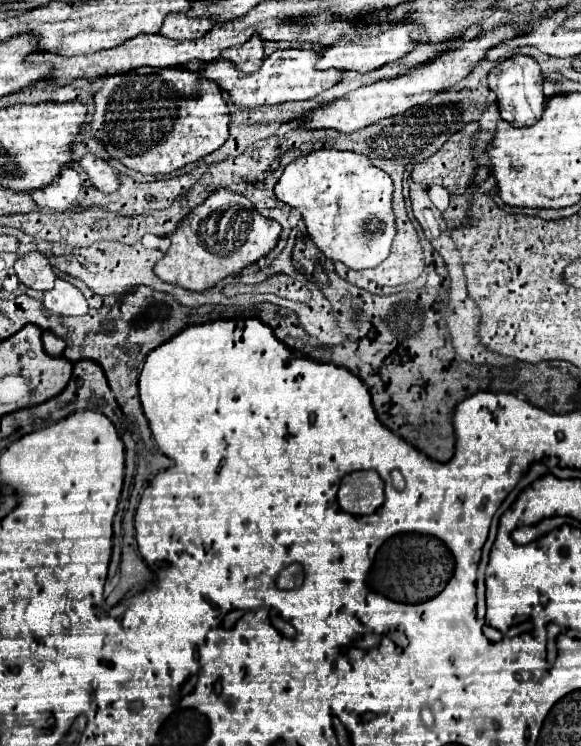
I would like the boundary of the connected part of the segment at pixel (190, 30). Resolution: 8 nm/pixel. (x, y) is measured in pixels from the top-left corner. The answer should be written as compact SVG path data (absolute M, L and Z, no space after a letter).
M170 12L160 28L160 34L174 40L192 40L202 38L210 28L214 20L208 16L188 16L184 12Z

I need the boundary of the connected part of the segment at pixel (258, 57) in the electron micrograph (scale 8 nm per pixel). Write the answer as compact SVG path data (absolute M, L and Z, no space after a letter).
M252 34L250 40L246 40L242 46L226 48L222 58L234 62L242 72L256 72L264 60L264 42L258 34Z

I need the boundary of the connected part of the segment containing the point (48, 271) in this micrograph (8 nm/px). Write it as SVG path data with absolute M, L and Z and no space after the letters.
M28 252L14 264L16 276L20 282L34 290L50 290L54 288L56 274L42 252Z

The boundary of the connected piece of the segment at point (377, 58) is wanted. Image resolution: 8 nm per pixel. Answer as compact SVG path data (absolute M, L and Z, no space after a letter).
M406 22L406 24L398 24L396 28L392 28L390 32L370 40L370 42L364 42L364 44L352 44L352 42L338 42L334 46L328 46L324 52L322 52L322 60L318 62L320 68L336 68L336 70L358 70L358 72L368 72L368 70L374 70L374 68L380 68L388 62L394 62L398 58L402 58L404 54L408 54L418 42L414 42L410 38L410 34L418 30L418 24L414 22Z

